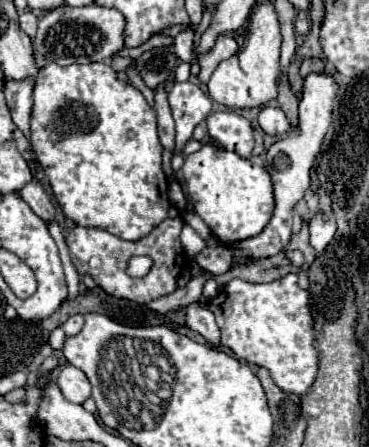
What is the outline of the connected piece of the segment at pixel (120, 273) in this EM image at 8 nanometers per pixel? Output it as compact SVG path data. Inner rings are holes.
M180 216L176 218L166 218L162 220L148 236L136 240L136 242L128 242L128 240L120 240L114 234L102 230L102 228L84 228L84 226L76 226L74 230L70 230L70 234L66 236L66 244L70 250L70 258L72 264L76 266L78 274L90 274L92 280L110 296L116 298L124 298L124 300L132 300L136 304L148 304L160 296L166 296L170 292L174 292L178 288L178 278L182 274L182 264L188 264L188 256L180 244L180 230L184 226L184 220ZM132 256L148 256L152 258L152 268L146 276L142 278L132 278L126 270L128 270L128 260Z

